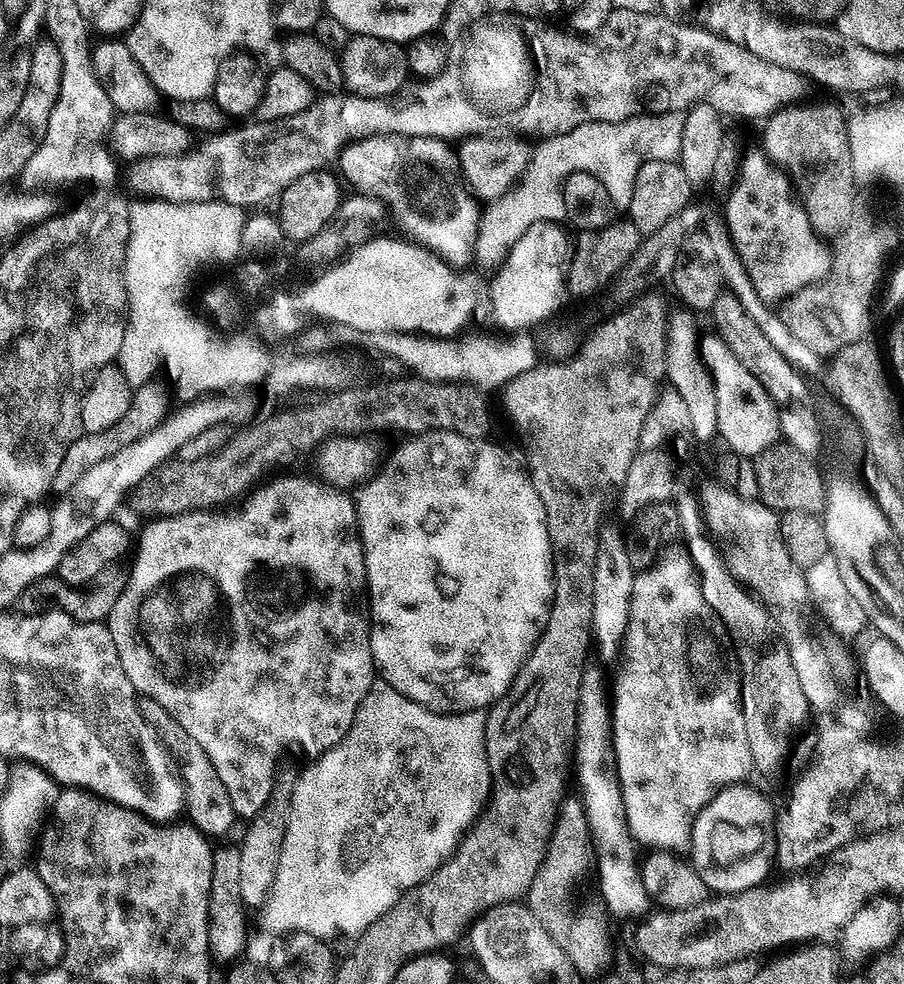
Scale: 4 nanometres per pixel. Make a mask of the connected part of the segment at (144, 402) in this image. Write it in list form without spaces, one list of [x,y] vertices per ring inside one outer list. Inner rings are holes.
[[[156,383],[141,384],[133,391],[130,408],[126,410],[126,414],[122,414],[122,418],[118,418],[118,422],[114,422],[114,426],[110,426],[108,430],[84,432],[72,443],[70,450],[66,450],[66,458],[62,458],[62,466],[58,466],[58,474],[54,474],[53,493],[62,494],[70,490],[70,486],[74,486],[74,482],[78,482],[78,478],[82,478],[82,474],[90,470],[90,466],[98,466],[98,462],[106,462],[106,458],[118,454],[122,446],[136,442],[142,434],[148,434],[164,421],[170,411],[168,392],[162,385]]]

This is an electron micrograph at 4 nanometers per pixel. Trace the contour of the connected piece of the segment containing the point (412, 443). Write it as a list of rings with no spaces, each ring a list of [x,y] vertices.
[[[422,432],[409,435],[392,453],[387,453],[386,459],[379,465],[378,471],[355,493],[354,503],[356,505],[356,526],[360,529],[360,541],[364,547],[364,561],[366,562],[366,578],[368,586],[366,595],[368,598],[368,607],[370,609],[370,623],[372,633],[370,634],[370,650],[372,651],[372,660],[376,664],[376,671],[379,679],[387,682],[391,688],[398,690],[406,698],[418,702],[422,706],[429,708],[431,712],[478,712],[487,710],[501,700],[508,693],[509,686],[516,680],[516,675],[520,672],[520,667],[526,662],[530,650],[535,646],[536,639],[540,636],[540,631],[544,628],[544,623],[548,617],[548,611],[552,605],[552,558],[554,549],[548,538],[548,527],[546,526],[546,510],[544,504],[538,498],[534,490],[532,480],[527,471],[519,463],[512,461],[512,456],[508,452],[503,452],[496,444],[491,444],[488,438],[473,438],[463,436],[457,432]]]

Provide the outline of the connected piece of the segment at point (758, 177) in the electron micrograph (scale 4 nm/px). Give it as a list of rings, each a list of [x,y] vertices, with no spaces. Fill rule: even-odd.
[[[763,151],[743,153],[740,174],[723,204],[728,213],[723,213],[722,219],[727,224],[729,236],[745,268],[757,301],[765,300],[768,304],[779,305],[795,292],[801,292],[803,288],[809,288],[811,284],[824,279],[824,275],[828,273],[832,265],[832,252],[829,245],[827,248],[816,235],[807,214],[804,213],[804,205],[794,195],[789,177],[774,167]]]

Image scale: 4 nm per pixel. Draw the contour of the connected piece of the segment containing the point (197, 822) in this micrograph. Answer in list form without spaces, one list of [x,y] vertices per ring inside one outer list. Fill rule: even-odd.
[[[140,700],[140,713],[147,724],[156,732],[156,739],[163,744],[168,751],[169,757],[174,765],[174,771],[184,785],[184,812],[187,819],[197,830],[209,838],[224,836],[232,828],[232,823],[238,820],[234,806],[230,806],[230,794],[226,794],[226,786],[222,786],[222,778],[218,778],[218,770],[214,770],[214,762],[206,758],[206,750],[158,706],[153,700]]]

